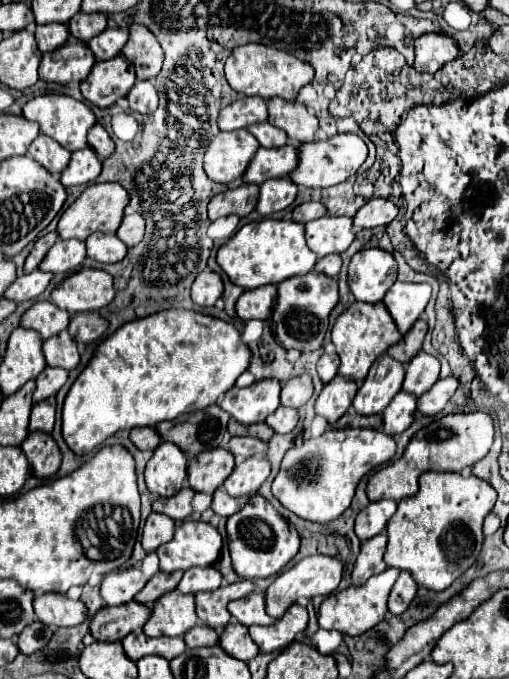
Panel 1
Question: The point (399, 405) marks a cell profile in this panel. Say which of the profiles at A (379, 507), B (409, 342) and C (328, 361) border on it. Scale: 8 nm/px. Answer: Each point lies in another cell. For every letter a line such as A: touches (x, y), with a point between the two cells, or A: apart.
A: apart
B: apart
C: apart

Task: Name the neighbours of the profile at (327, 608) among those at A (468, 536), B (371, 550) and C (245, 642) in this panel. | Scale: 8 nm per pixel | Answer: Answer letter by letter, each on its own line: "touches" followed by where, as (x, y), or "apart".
A: touches (394, 567)
B: touches (369, 578)
C: apart

